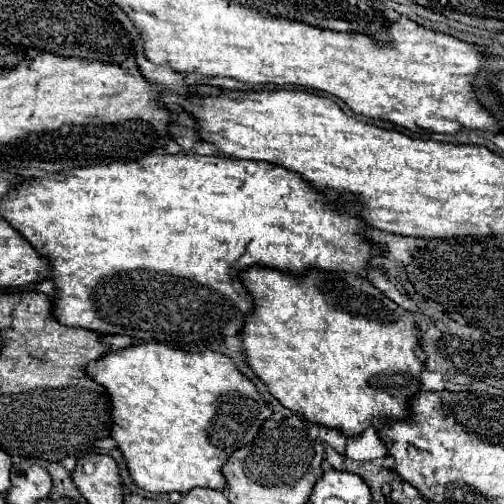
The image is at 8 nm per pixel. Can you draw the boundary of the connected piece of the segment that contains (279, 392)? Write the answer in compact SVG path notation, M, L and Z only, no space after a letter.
M248 267L246 271L240 271L238 277L254 299L254 311L244 321L242 333L240 333L246 361L248 361L250 369L256 373L256 377L264 381L270 395L276 397L286 409L304 415L312 423L332 427L332 429L340 429L348 437L360 435L366 427L370 427L372 417L392 417L392 419L406 419L408 417L408 401L410 401L412 395L416 395L422 389L418 377L420 377L420 371L424 369L424 365L414 355L414 349L418 347L418 335L416 335L416 323L414 323L412 313L398 307L392 299L388 299L382 291L378 291L368 279L354 275L354 273L308 269L302 275L294 277L292 273L270 269L270 267Z

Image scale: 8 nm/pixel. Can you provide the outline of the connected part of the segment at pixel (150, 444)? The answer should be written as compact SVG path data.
M138 343L138 345L130 345L126 349L110 349L104 357L86 363L84 373L100 383L110 401L112 401L112 409L110 409L110 419L112 419L112 427L110 427L110 437L116 441L118 449L122 451L126 469L130 473L130 479L144 491L150 493L170 493L170 491L178 491L178 493L188 493L194 487L210 487L210 489L224 489L224 475L220 475L220 467L224 465L224 459L228 459L228 455L236 449L236 447L244 447L244 443L250 443L256 437L256 431L262 427L264 419L268 419L272 415L272 411L268 409L268 405L264 403L264 399L260 397L260 393L256 391L254 383L250 379L246 379L236 365L222 353L216 351L204 351L204 353L186 353L182 349L174 349L168 345L160 345L160 343Z

